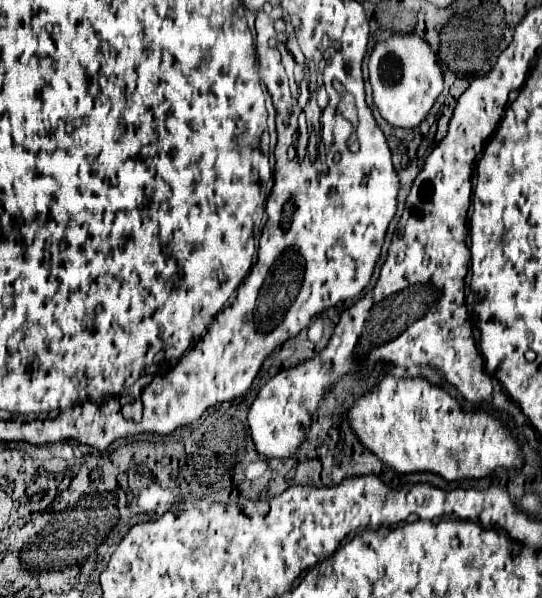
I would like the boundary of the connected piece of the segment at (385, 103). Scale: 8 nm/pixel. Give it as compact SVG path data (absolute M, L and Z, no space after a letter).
M391 35L387 41L375 43L367 67L373 101L379 113L393 127L417 127L443 89L443 75L437 65L437 57L429 43L419 35Z

